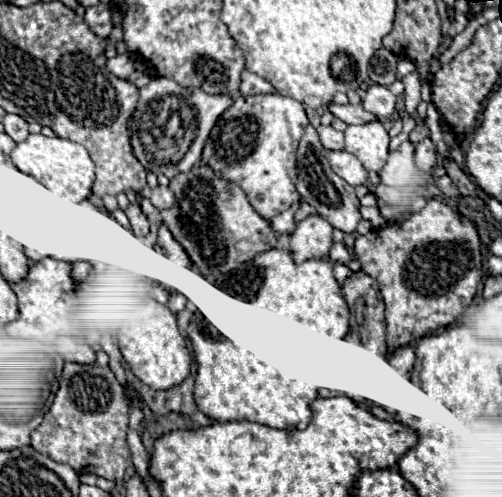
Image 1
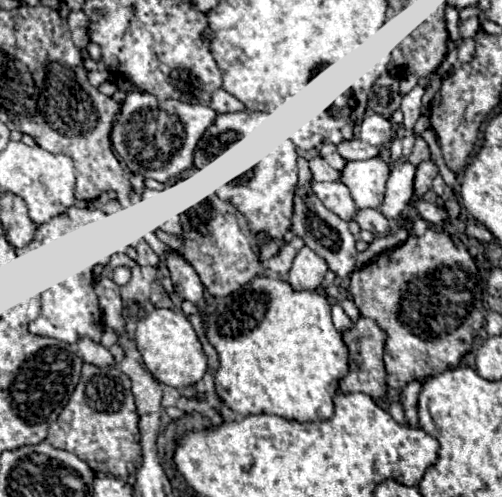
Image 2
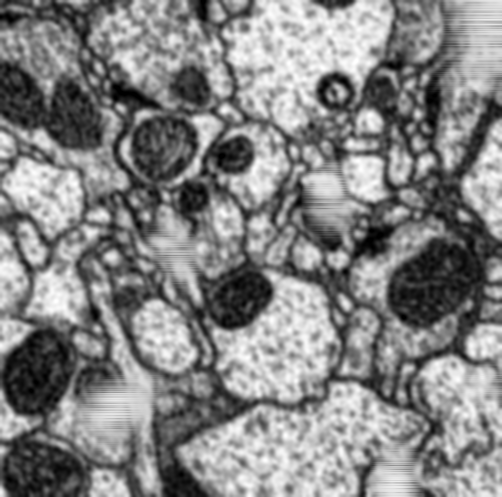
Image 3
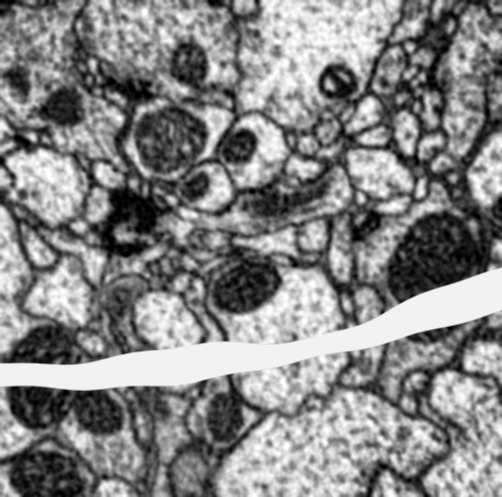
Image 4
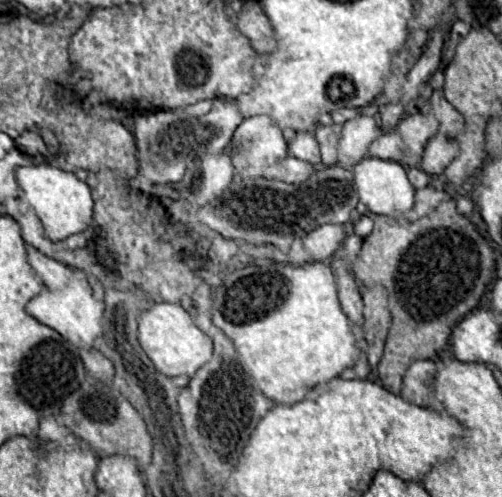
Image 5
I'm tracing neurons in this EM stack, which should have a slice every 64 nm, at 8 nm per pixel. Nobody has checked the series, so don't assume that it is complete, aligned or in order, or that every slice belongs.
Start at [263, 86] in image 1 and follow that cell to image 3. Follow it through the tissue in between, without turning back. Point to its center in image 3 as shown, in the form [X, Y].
[231, 115]

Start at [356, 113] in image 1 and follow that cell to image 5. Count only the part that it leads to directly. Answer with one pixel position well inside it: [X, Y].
[391, 147]

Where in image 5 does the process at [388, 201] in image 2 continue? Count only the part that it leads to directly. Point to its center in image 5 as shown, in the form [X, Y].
[416, 130]

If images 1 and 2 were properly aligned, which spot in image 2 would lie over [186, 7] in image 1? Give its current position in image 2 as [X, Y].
[163, 25]

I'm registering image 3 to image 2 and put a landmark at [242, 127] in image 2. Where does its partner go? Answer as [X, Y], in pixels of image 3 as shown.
[249, 138]

